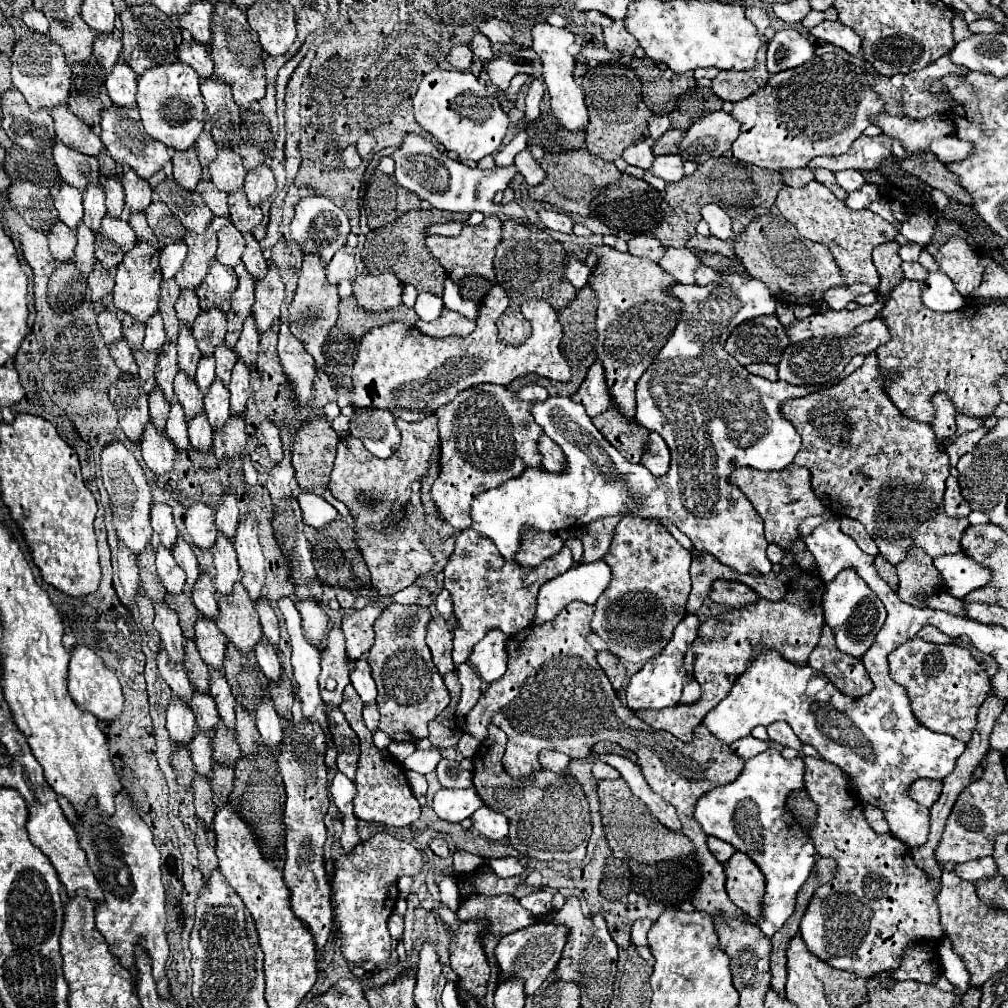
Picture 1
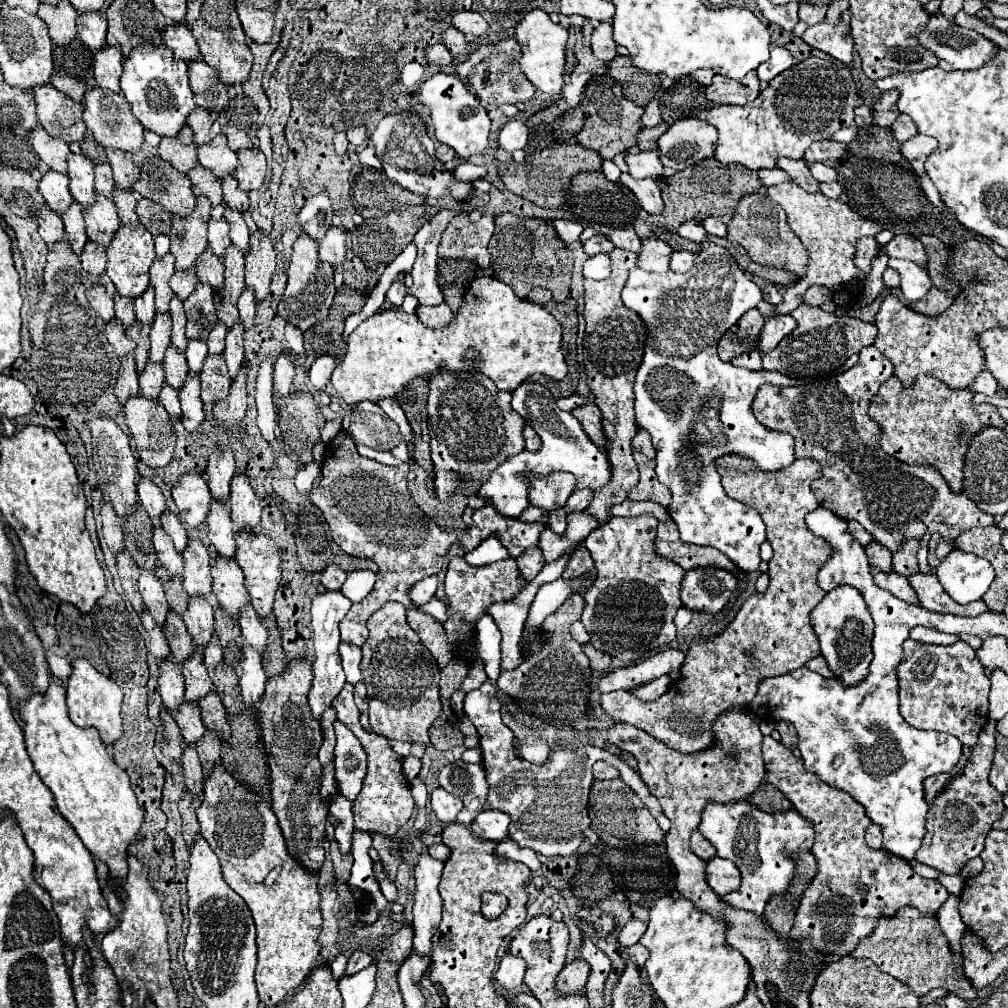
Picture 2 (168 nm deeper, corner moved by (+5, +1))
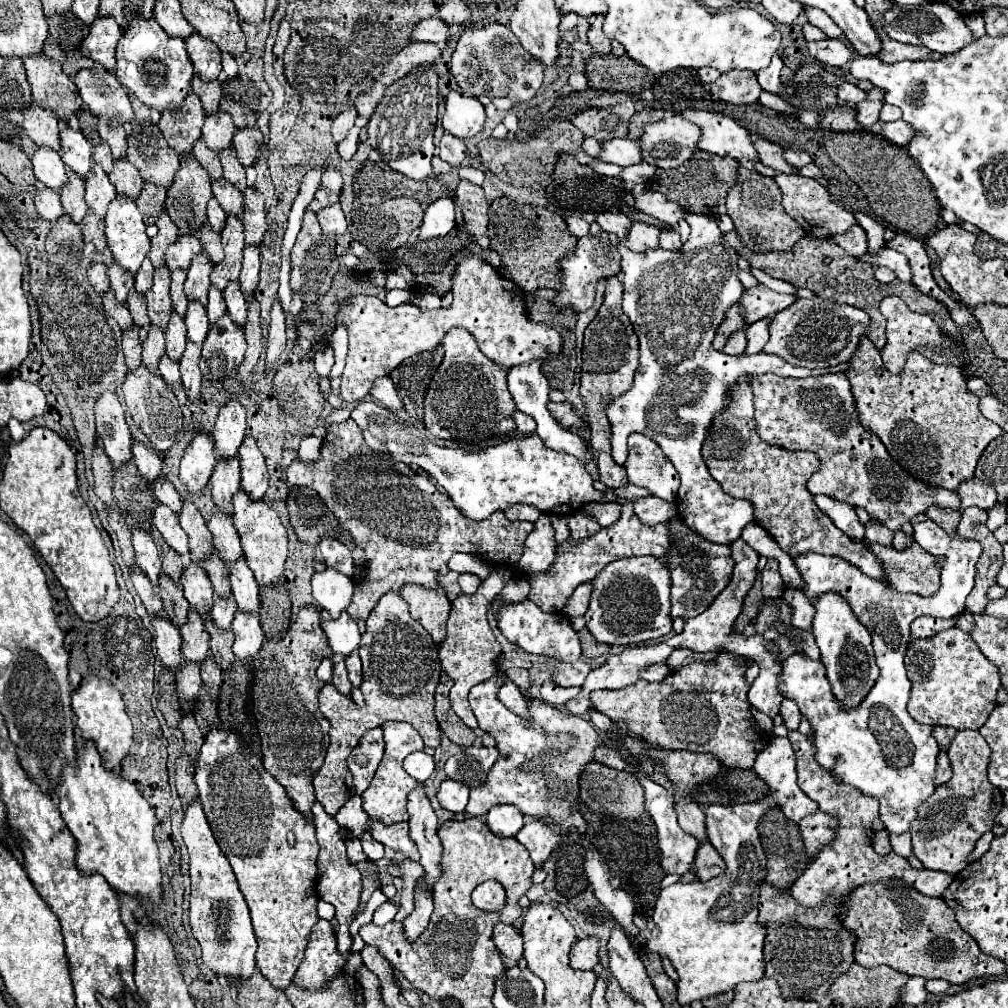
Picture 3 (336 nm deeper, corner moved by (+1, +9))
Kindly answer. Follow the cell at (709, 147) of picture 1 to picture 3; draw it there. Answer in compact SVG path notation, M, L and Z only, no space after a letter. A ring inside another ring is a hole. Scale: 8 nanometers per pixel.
M680 115L664 117L644 127L638 143L644 163L660 169L680 167L696 151L698 127Z

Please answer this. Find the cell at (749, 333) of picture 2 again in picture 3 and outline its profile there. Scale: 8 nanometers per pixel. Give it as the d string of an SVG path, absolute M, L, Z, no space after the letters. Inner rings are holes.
M734 303L734 305L730 305L730 309L726 309L726 317L720 323L720 327L716 329L716 337L712 341L712 347L716 351L722 351L726 337L730 337L730 333L740 331L740 329L742 329L742 317L738 317L738 305Z

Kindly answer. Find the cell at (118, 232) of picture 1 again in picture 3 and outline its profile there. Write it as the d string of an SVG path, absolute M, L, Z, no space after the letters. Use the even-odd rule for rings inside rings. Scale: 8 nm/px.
M92 165L90 173L84 177L86 181L86 203L98 213L98 217L106 215L106 205L116 197L116 189L110 183L108 175L100 165Z

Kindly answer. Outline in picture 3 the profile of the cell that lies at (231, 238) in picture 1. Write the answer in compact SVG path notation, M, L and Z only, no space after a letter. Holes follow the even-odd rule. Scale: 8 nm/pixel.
M214 197L208 201L206 211L208 211L208 223L216 229L216 233L220 233L222 227L224 227L224 223L226 223L226 213L218 205L218 201L214 201Z

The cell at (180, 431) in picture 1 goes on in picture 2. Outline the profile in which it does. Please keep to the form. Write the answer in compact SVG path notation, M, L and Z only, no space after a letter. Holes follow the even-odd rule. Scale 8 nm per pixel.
M166 383L162 387L162 393L160 393L160 405L168 411L168 415L172 419L180 419L182 417L182 411L180 411L180 399L178 399L178 393L174 389L170 389Z

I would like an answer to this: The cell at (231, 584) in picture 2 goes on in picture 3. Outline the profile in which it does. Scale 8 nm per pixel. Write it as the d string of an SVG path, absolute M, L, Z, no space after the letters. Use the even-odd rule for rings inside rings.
M214 507L212 517L208 521L208 529L214 537L214 547L220 553L220 557L228 563L234 563L242 555L242 547L240 547L240 535L232 523L230 513Z

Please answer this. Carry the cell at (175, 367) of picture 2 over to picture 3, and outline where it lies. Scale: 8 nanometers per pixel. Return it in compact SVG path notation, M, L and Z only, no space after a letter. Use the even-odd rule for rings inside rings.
M172 309L170 321L166 327L166 355L174 357L176 361L182 357L182 349L186 347L186 325L182 317Z

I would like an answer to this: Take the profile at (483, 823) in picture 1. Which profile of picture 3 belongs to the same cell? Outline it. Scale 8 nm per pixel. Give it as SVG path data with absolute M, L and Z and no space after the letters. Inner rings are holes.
M496 805L488 811L486 823L498 837L516 837L518 831L524 827L524 815L512 805Z

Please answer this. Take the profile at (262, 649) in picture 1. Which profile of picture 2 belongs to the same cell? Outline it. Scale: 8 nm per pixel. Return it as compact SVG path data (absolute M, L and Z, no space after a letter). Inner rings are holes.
M246 605L246 613L242 613L242 617L238 619L238 625L240 625L242 637L246 639L246 643L250 647L254 647L258 653L264 653L268 633L266 633L266 627L262 627L262 623L260 623L258 615L254 613L252 605Z

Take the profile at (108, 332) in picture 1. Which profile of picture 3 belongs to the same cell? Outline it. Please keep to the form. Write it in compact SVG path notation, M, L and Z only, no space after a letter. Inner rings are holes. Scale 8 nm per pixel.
M92 263L92 265L88 265L86 275L88 275L88 279L90 279L90 283L92 283L92 287L94 287L94 291L98 295L102 295L110 287L108 275L106 275L106 265L104 263Z

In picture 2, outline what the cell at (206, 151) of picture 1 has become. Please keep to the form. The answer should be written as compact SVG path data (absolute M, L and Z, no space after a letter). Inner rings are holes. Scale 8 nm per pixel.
M194 109L194 113L188 117L188 127L194 133L194 145L206 145L210 143L210 127L214 123L214 117L210 117L210 113L206 113L204 109Z

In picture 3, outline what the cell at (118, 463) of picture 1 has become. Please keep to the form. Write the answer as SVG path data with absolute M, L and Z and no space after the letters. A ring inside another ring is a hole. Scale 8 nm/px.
M110 391L100 393L94 405L96 413L96 439L102 445L104 453L110 457L114 467L124 465L132 459L130 445L132 435L124 419L124 407L120 405L118 397Z

